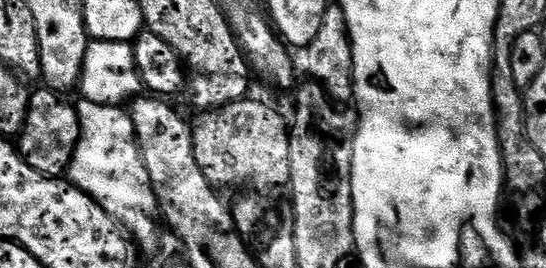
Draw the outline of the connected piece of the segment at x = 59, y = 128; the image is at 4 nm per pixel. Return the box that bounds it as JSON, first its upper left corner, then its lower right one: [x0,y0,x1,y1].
[16,88,80,178]

